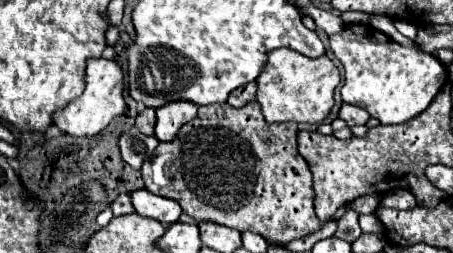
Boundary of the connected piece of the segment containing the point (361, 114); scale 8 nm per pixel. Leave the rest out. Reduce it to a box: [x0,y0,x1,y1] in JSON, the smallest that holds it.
[339,104,369,126]

